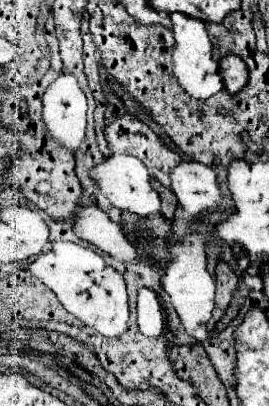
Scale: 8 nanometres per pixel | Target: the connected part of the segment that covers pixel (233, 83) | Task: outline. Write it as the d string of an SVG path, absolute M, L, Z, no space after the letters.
M223 56L219 62L219 72L229 94L237 94L247 84L247 64L239 56Z

